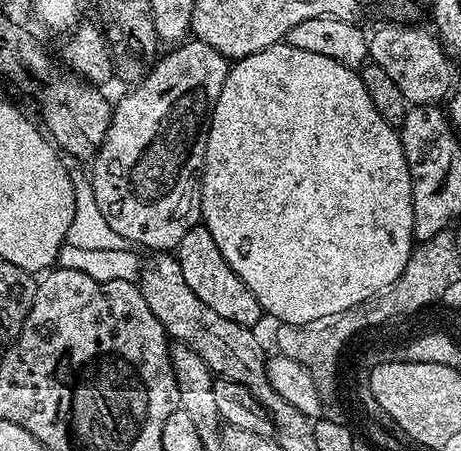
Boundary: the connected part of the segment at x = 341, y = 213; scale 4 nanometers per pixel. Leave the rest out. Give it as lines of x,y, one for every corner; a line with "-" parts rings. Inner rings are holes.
286,41
279,42
276,46
270,46
261,52
253,52
249,56
238,59
228,69
225,88
221,88
221,96
217,96
215,106
211,109
211,127
207,129
207,147
205,148
205,160
203,161
201,189
203,192
202,225
207,227
209,236
213,236
213,241
217,243
217,248
221,248
221,256
225,256
229,268
233,268
233,272
237,272
237,276
247,285
249,292
253,292
253,296
257,296
264,315
270,316
272,314
276,318
274,320
276,323
288,322
289,324
309,325
315,320
321,320
322,317
345,312
349,308
369,300
369,296
389,288
389,284
396,282
401,276
405,264
411,259
413,243
415,242
415,233
413,232
413,196
411,195
409,168
405,164
405,152
401,148
398,129
391,126
385,120
381,120
381,112
377,112
377,108
373,108
373,100
369,100
369,92
365,92
362,73
356,72
352,67
345,64
337,64
337,60
329,60
329,56
320,56
318,52
304,52
302,48
293,48
287,45

